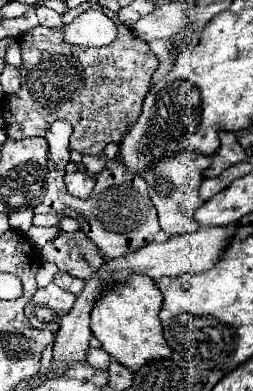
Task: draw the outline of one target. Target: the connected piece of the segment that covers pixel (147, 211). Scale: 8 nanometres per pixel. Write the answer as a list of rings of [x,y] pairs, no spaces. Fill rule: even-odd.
[[[63,120],[53,122],[49,132],[45,134],[45,140],[49,142],[49,158],[53,160],[55,170],[49,170],[45,200],[39,206],[35,206],[33,212],[35,214],[57,212],[75,218],[79,222],[79,228],[101,250],[105,258],[125,256],[145,246],[147,242],[153,242],[155,234],[161,228],[157,222],[157,210],[147,194],[147,184],[141,176],[129,172],[125,164],[119,160],[119,156],[107,160],[103,170],[96,176],[96,184],[89,200],[73,200],[73,196],[69,196],[67,188],[63,186],[63,160],[69,160],[69,136],[71,136],[71,126]]]

